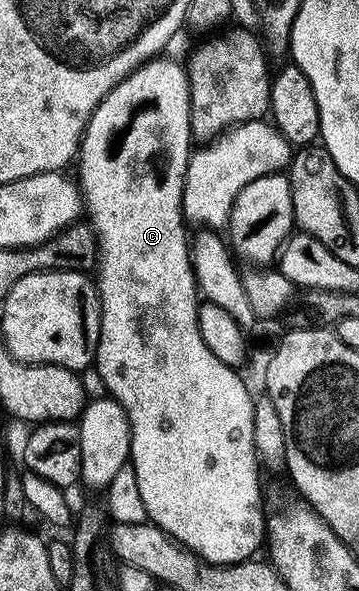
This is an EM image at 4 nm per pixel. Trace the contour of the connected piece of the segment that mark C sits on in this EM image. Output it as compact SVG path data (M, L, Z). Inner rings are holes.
M159 55L154 59L145 62L138 69L135 69L123 82L121 82L115 89L112 89L103 98L103 102L94 109L94 113L91 116L91 121L87 124L87 132L83 134L82 144L79 146L77 166L79 165L79 177L77 176L78 184L81 186L81 192L83 194L83 200L85 202L86 212L91 212L89 217L90 224L94 225L95 233L99 237L99 260L97 262L97 288L99 291L99 306L101 307L101 335L99 336L99 346L95 352L95 359L93 362L94 368L99 370L100 377L104 381L104 387L106 392L116 401L119 401L121 407L125 410L128 415L128 422L131 425L131 453L129 464L138 470L136 475L137 488L141 493L141 500L144 503L145 511L149 518L150 524L158 527L158 529L164 529L174 541L180 541L185 548L189 551L196 553L201 559L205 559L209 563L214 565L236 565L242 561L250 561L256 556L255 553L265 541L265 508L263 509L263 489L259 486L259 469L261 470L261 458L258 453L255 452L255 444L253 443L253 419L255 418L255 403L256 398L251 397L251 393L247 390L247 385L238 377L236 370L227 366L221 360L217 359L213 352L209 351L209 347L205 345L205 341L202 338L201 331L198 327L198 313L201 304L201 294L199 292L199 286L195 279L195 268L191 262L191 246L192 242L187 239L187 229L189 230L188 222L184 218L183 214L183 185L187 179L187 167L190 159L191 148L193 145L191 136L191 84L187 82L187 71L182 64L178 65L175 61L166 61L166 56Z

